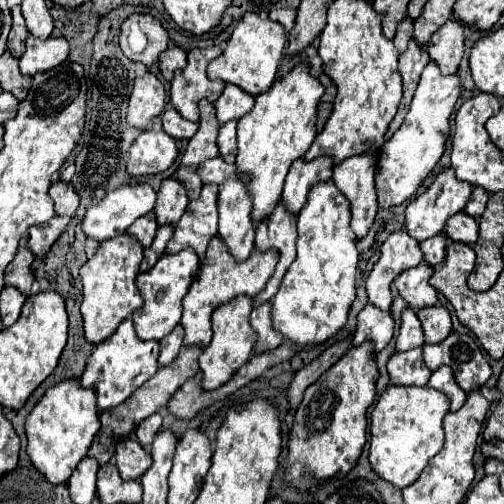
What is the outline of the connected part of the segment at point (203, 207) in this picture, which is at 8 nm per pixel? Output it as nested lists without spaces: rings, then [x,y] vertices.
[[[203,185],[199,199],[189,201],[183,217],[179,219],[179,223],[175,227],[175,233],[173,233],[171,241],[165,247],[165,253],[179,253],[181,249],[189,247],[199,255],[199,259],[203,259],[205,251],[207,251],[207,245],[215,235],[217,235],[217,187]]]

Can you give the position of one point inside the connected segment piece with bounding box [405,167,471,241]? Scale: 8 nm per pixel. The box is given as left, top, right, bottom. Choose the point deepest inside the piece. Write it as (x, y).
(425, 216)

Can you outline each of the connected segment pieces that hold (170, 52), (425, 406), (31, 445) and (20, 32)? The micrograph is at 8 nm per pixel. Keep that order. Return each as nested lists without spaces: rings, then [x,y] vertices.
[[[171,45],[167,51],[163,51],[159,55],[159,71],[161,71],[163,79],[167,79],[167,81],[171,81],[173,71],[185,67],[185,63],[187,63],[187,53],[177,45]]]
[[[389,385],[373,413],[371,413],[371,441],[369,441],[369,463],[371,469],[391,485],[403,489],[411,485],[429,459],[441,451],[443,443],[443,417],[447,413],[449,401],[445,395],[433,391],[431,387],[399,387]]]
[[[79,379],[61,381],[59,385],[47,389],[41,401],[33,407],[25,421],[27,433],[27,455],[33,467],[45,475],[51,485],[63,485],[75,471],[79,461],[87,455],[93,437],[99,431],[99,411],[97,397],[93,391],[83,389]]]
[[[13,7],[11,15],[13,15],[13,27],[11,27],[11,33],[9,33],[7,49],[13,57],[21,57],[21,51],[25,51],[25,39],[27,39],[25,19],[21,15],[21,7]]]

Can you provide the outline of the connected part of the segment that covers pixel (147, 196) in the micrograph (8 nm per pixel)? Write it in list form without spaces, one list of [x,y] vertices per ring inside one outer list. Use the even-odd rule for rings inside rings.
[[[147,183],[119,187],[115,191],[109,191],[97,205],[87,209],[87,213],[83,217],[83,223],[81,223],[81,229],[87,235],[87,239],[95,239],[95,241],[103,243],[107,239],[113,239],[113,237],[125,233],[127,227],[135,219],[139,219],[141,215],[147,215],[153,209],[153,203],[155,203],[155,191]]]

